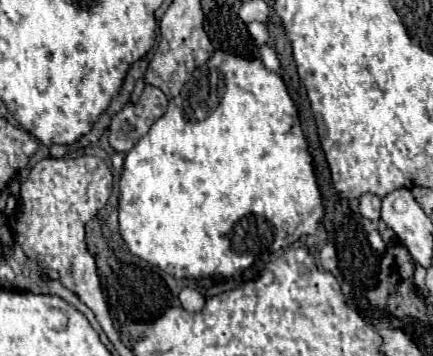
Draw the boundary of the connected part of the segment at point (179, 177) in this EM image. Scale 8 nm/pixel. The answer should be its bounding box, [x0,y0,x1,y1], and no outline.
[119,50,325,280]

